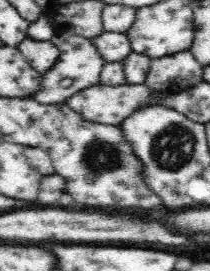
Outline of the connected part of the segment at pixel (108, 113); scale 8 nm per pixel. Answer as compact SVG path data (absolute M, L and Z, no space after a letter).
M145 84L103 86L81 90L68 98L67 105L89 122L119 126L129 114L149 104L149 96L155 94Z

